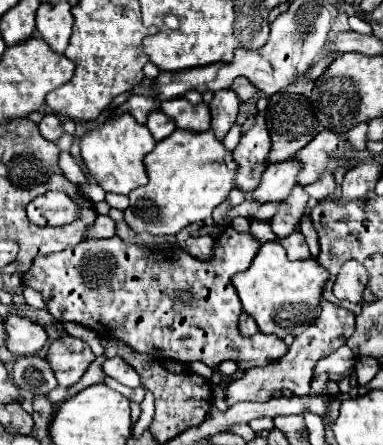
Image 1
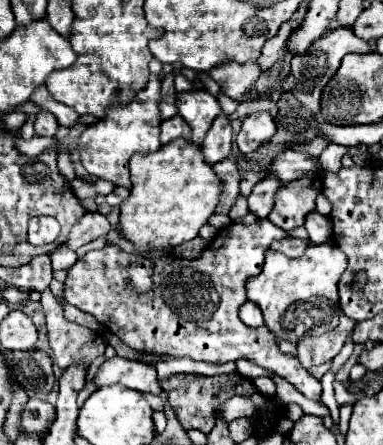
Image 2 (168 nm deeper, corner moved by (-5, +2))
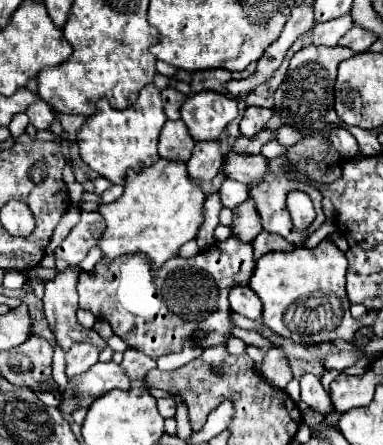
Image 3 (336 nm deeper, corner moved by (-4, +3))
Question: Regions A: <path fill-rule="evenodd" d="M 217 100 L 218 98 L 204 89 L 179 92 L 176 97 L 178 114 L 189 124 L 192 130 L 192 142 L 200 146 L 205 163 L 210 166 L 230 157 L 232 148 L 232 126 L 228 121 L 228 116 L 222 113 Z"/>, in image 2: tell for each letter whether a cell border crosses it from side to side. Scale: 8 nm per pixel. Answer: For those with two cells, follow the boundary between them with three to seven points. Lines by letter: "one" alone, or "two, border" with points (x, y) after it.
A: two, border (222, 113), (212, 123), (200, 146)

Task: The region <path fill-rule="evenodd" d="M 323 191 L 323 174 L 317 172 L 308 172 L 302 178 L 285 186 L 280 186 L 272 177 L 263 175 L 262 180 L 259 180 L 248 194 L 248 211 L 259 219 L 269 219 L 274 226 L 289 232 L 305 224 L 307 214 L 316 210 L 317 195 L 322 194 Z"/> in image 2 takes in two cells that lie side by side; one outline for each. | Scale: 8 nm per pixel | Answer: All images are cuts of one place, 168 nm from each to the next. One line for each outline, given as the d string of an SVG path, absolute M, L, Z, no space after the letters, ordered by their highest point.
M308 172L308 174L303 175L302 178L282 186L275 192L273 208L270 210L267 219L269 219L274 226L279 226L279 228L287 232L299 228L305 224L307 214L316 210L317 195L322 194L323 191L323 174Z
M263 175L248 194L248 211L259 219L267 218L273 208L274 194L281 187L275 179Z

